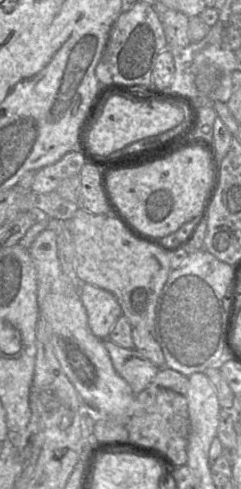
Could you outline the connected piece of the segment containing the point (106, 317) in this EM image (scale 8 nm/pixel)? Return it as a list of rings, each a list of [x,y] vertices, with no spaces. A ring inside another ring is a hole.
[[[87,283],[79,285],[79,295],[92,333],[102,340],[108,339],[111,329],[122,315],[116,297],[105,289]]]

